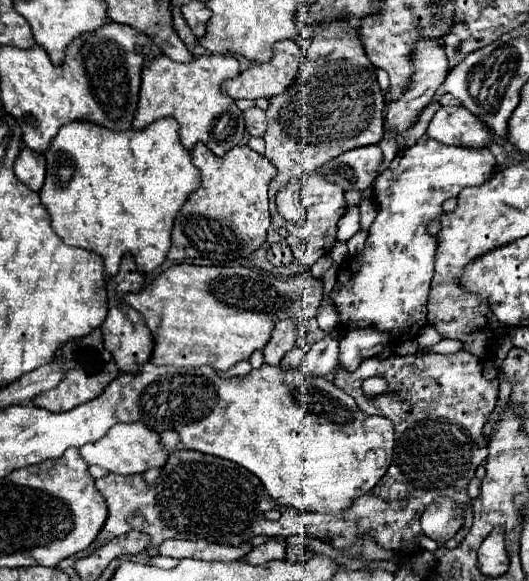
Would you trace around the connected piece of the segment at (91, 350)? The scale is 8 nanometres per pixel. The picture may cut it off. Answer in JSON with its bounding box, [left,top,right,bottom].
[32,328,120,412]

